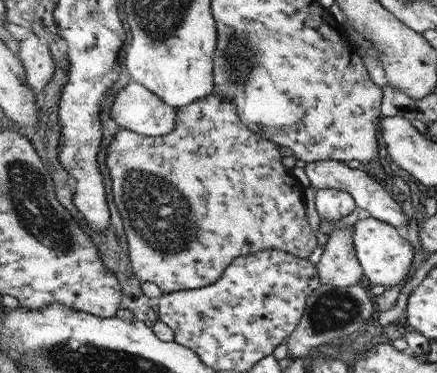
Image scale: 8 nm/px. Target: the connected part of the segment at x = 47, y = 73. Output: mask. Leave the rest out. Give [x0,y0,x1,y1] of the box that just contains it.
[19,32,54,90]

